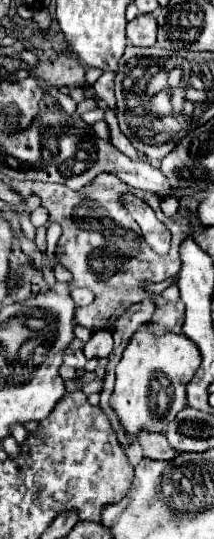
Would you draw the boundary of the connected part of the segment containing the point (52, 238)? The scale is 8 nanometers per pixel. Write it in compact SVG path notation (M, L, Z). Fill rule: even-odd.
M56 223L50 224L50 226L47 228L46 232L46 242L47 242L47 252L46 255L50 262L50 268L53 270L54 267L54 253L55 248L58 242L58 239L60 238L60 235L62 234L62 228L60 225Z

